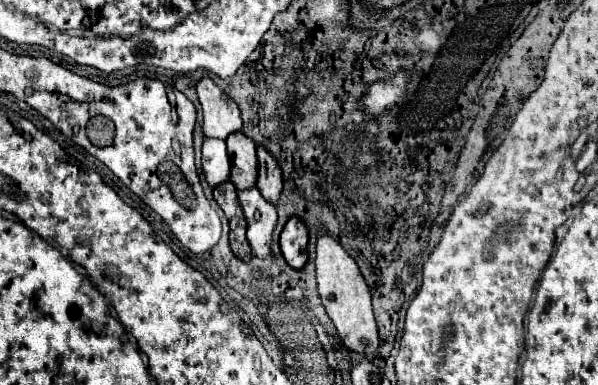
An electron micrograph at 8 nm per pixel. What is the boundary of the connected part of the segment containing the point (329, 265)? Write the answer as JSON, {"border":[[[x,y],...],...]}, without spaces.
{"border":[[[320,232],[318,246],[316,246],[316,278],[318,278],[322,304],[326,308],[326,314],[334,322],[342,344],[352,352],[360,352],[366,356],[376,354],[380,342],[378,342],[378,328],[372,314],[368,284],[364,282],[356,262],[346,254],[346,250],[324,232]]]}

